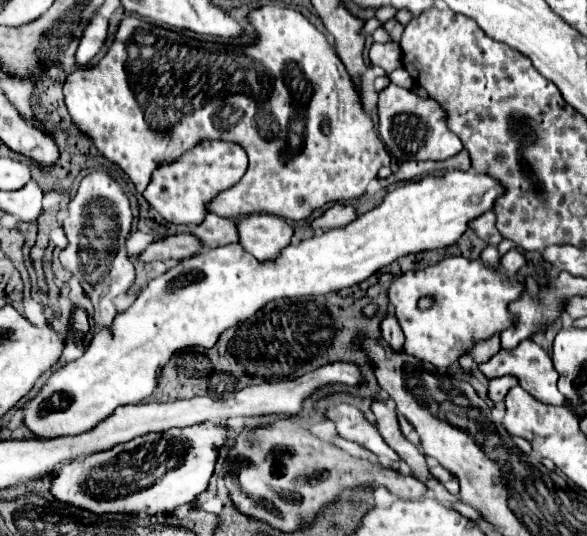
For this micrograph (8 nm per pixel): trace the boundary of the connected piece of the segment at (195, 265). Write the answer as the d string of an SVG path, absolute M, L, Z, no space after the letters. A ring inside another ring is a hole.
M448 170L442 176L424 176L422 180L406 182L390 190L384 196L380 206L358 216L352 224L344 228L328 230L322 236L314 236L298 244L290 244L280 254L280 260L272 264L260 264L240 244L218 246L194 258L182 260L176 268L150 280L148 286L132 302L132 306L114 318L110 328L102 328L100 332L94 334L90 346L78 360L52 372L44 388L40 390L40 394L30 402L26 410L18 410L18 416L26 422L26 426L34 434L42 438L56 438L56 436L88 432L100 420L108 418L118 406L140 404L142 400L146 400L154 392L166 362L174 354L182 352L184 348L192 348L192 346L212 348L224 330L236 326L238 322L252 318L258 310L262 310L266 304L274 300L300 298L300 296L324 296L324 294L364 282L366 278L376 274L380 268L392 264L394 260L406 254L448 248L458 242L458 238L468 230L468 224L472 220L492 210L498 196L502 194L504 194L502 184L488 174L478 174L472 170L468 172ZM54 394L64 394L64 410L54 410L48 404L48 400Z

